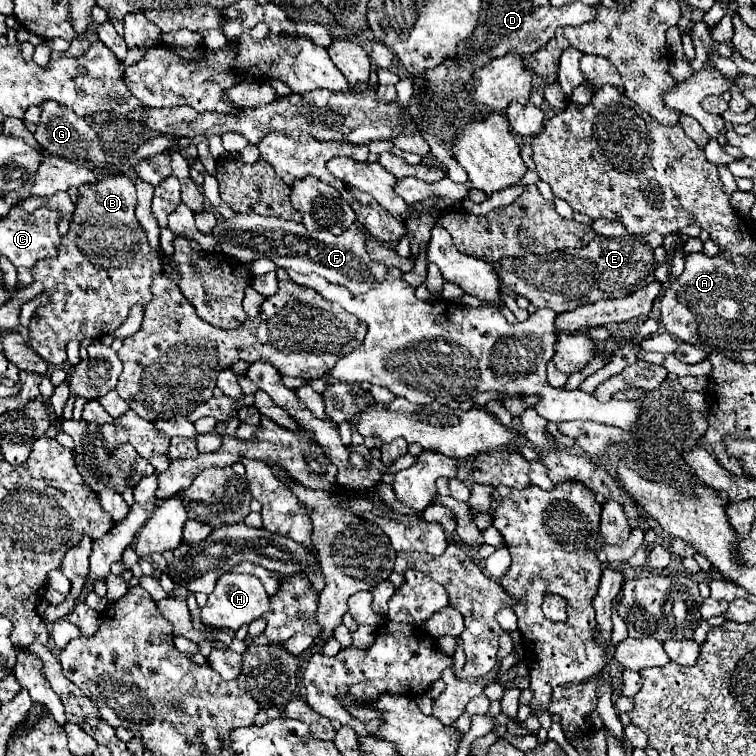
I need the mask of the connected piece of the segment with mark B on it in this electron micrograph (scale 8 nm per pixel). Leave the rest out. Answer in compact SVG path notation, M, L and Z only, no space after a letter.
M127 174L81 186L71 228L61 238L57 256L43 258L31 268L51 296L47 306L35 310L39 322L29 326L29 346L43 360L63 364L69 340L101 338L119 328L135 304L151 304L151 280L163 272L163 264L161 254L147 244L147 234L135 218L135 204L135 186Z

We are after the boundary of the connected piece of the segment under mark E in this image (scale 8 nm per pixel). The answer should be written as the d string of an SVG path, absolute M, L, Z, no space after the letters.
M597 236L595 240L591 240L583 248L567 248L567 250L543 254L543 256L535 256L535 254L529 254L529 256L523 256L523 258L503 256L499 268L495 264L491 264L491 266L495 268L495 274L501 282L501 286L507 286L513 292L523 294L537 308L545 306L545 308L551 308L557 314L561 314L561 312L575 310L577 306L583 306L583 304L609 300L609 298L623 298L627 294L655 282L655 262L657 260L655 260L653 248L647 248L635 236L623 236L623 238Z

